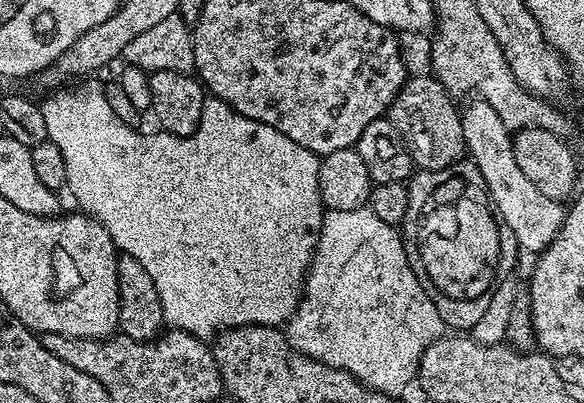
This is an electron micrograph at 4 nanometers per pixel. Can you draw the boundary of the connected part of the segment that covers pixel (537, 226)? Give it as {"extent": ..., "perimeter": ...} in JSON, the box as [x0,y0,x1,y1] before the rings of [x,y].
{"extent":[461,96,566,256],"perimeter":[[[477,96],[469,101],[473,100],[461,110],[463,140],[468,157],[477,165],[479,172],[483,172],[489,198],[504,229],[515,236],[518,247],[524,253],[526,250],[532,256],[540,255],[561,231],[565,223],[566,207],[551,200],[551,196],[543,196],[543,192],[539,192],[539,188],[535,188],[535,184],[523,176],[519,164],[515,164],[511,127],[499,120],[499,112],[495,112],[495,108],[491,108],[485,98]]]}

